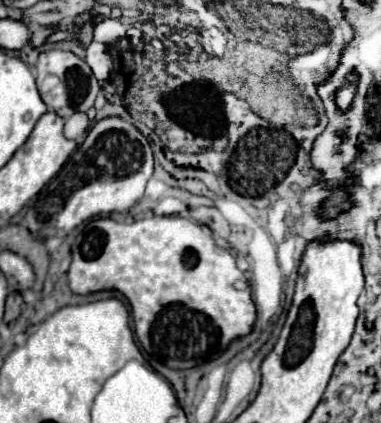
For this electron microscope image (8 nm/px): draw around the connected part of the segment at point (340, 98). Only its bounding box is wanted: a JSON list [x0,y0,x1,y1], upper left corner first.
[335,72,359,112]

